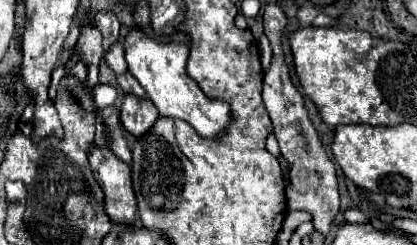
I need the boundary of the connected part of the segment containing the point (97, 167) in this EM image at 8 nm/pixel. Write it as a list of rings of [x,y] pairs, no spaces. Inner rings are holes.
[[[97,146],[91,148],[88,160],[93,173],[97,173],[99,186],[103,188],[103,210],[111,222],[133,226],[137,220],[137,204],[129,164],[115,158],[109,150],[99,150]]]

